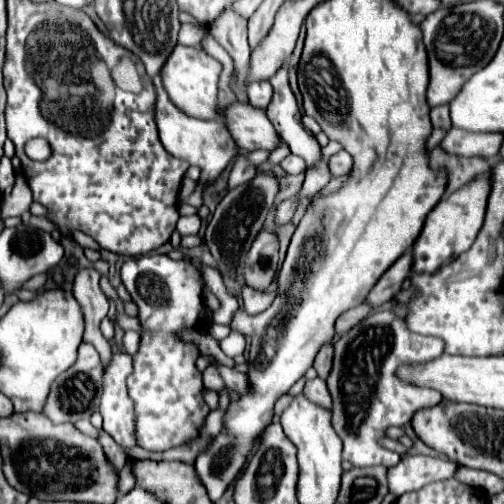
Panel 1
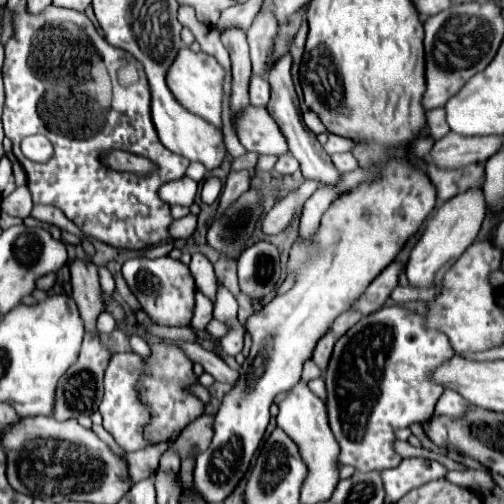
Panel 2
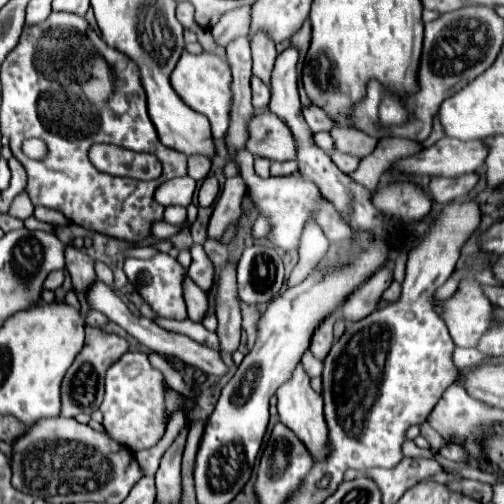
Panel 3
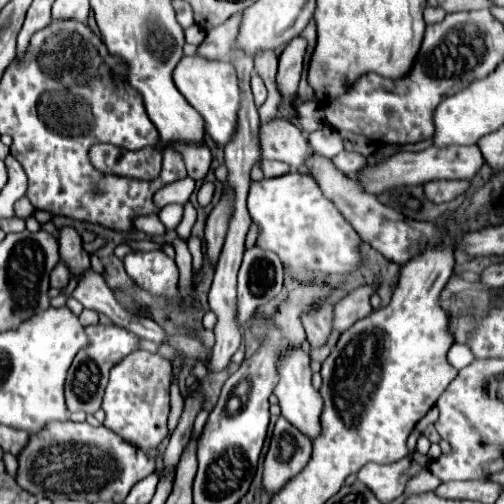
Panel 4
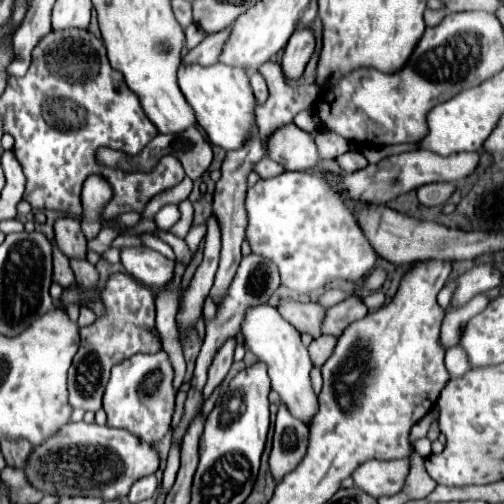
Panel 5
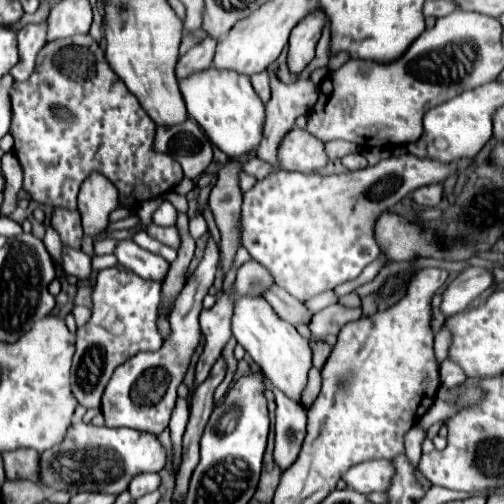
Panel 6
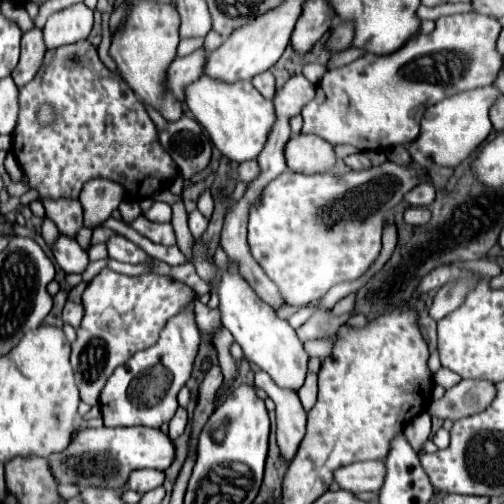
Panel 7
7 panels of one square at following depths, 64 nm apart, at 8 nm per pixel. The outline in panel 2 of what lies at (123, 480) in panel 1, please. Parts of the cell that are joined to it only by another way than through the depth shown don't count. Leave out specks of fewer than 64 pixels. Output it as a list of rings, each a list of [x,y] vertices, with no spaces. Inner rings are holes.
[[[156,444],[156,446],[148,446],[144,450],[138,450],[138,452],[132,452],[132,454],[126,454],[124,460],[128,464],[128,478],[130,478],[130,484],[134,485],[138,480],[142,478],[148,478],[148,472],[158,468],[158,460],[160,456],[166,452],[170,444]]]

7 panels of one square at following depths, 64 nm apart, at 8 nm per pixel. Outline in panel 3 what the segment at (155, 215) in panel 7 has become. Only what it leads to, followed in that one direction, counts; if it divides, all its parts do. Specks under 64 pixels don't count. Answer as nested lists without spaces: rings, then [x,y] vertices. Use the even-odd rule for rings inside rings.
[[[168,206],[164,212],[164,220],[170,224],[180,224],[186,220],[186,208],[184,206]]]

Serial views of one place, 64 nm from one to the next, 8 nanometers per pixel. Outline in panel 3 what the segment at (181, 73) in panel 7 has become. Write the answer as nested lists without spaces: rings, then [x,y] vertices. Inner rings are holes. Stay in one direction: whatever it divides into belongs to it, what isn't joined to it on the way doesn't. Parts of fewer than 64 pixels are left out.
[[[236,8],[232,12],[226,12],[218,24],[212,28],[212,36],[220,46],[226,46],[228,42],[232,42],[236,36],[246,36],[250,30],[250,10],[248,8]]]

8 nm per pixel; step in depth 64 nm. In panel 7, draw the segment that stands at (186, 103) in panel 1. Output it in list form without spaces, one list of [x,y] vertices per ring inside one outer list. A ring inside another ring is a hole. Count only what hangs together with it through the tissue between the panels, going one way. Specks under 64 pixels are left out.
[[[200,76],[196,82],[188,84],[186,106],[194,118],[206,128],[214,146],[230,160],[244,162],[260,154],[266,136],[274,124],[274,106],[270,100],[252,86],[252,82],[238,80],[238,84],[224,84],[222,80],[210,80]]]

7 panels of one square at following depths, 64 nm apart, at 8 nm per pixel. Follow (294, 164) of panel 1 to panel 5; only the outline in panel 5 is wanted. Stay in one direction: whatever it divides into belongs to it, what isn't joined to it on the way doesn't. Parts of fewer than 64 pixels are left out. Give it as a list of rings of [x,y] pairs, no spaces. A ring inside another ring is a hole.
[[[264,156],[256,166],[254,170],[260,174],[260,178],[272,178],[272,176],[278,176],[284,172],[284,168],[280,168],[280,164],[276,164],[274,160],[270,160],[268,156]]]

